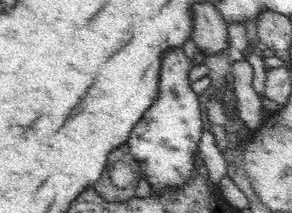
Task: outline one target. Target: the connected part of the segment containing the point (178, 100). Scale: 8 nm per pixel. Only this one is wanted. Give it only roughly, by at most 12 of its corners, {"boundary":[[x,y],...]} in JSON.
{"boundary":[[161,60],[159,92],[126,145],[156,192],[195,172],[204,131],[190,60]]}

